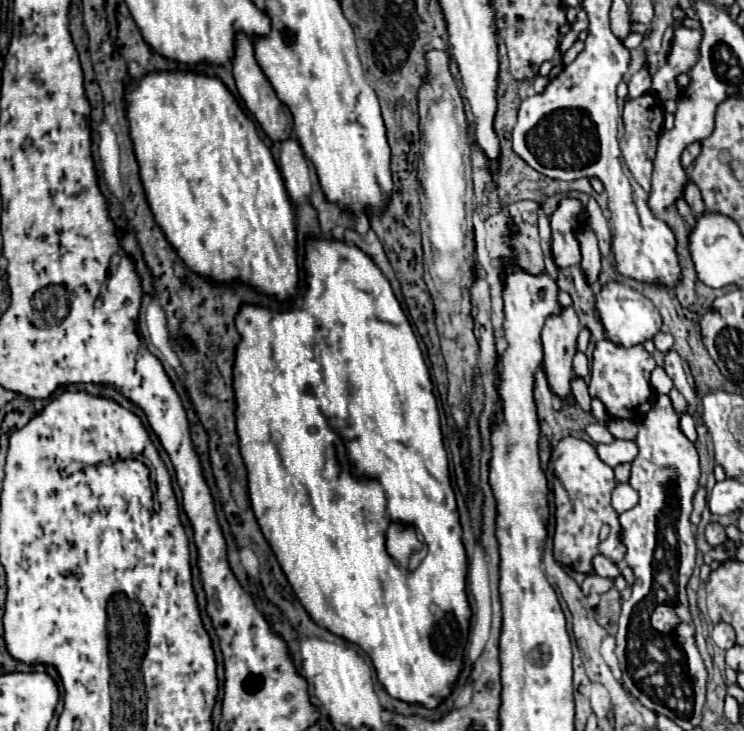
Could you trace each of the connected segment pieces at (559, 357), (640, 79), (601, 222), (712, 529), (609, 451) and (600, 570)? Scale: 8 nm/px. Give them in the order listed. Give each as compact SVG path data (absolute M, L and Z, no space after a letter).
M572 307L562 309L560 315L552 315L542 329L544 349L544 373L552 393L560 399L570 397L570 379L574 379L572 357L576 353L576 339L580 333L578 315Z
M646 63L638 73L632 75L632 79L628 83L630 93L628 93L626 99L634 99L634 97L640 97L640 95L648 93L650 85L652 85L652 77L650 77L650 69L648 69L648 63Z
M590 197L588 205L586 205L586 213L588 213L588 223L590 223L590 229L596 233L598 237L598 243L600 243L600 253L602 257L608 257L610 255L610 249L612 249L612 235L610 235L610 227L608 227L608 221L600 209L600 205L596 203L596 199Z
M708 523L704 535L706 535L706 541L708 541L712 547L722 545L722 543L728 539L728 537L726 537L726 531L724 531L724 527L722 527L720 523Z
M614 441L610 445L598 445L600 459L610 467L616 467L620 463L632 463L636 453L638 447L634 441Z
M596 555L596 557L592 559L592 569L594 569L596 575L608 577L608 579L614 579L614 577L620 575L618 567L616 567L612 561L608 561L604 555Z

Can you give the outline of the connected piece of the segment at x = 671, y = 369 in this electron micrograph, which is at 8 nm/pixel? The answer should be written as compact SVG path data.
M670 349L668 353L666 353L666 359L664 359L664 369L666 369L666 373L672 377L672 381L674 381L674 387L678 387L678 391L686 397L686 401L690 403L690 415L694 415L694 401L696 401L696 393L694 393L694 389L692 389L692 385L686 381L686 371L684 371L684 361L682 361L682 357L674 351L674 349Z

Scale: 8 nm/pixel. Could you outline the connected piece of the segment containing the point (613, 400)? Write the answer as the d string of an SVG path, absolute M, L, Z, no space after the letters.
M602 339L596 343L594 355L592 355L588 391L592 397L602 399L610 417L640 423L652 407L652 403L650 403L650 397L652 397L650 373L654 367L656 367L656 361L644 349L644 345L622 347L622 345L610 343L610 339Z

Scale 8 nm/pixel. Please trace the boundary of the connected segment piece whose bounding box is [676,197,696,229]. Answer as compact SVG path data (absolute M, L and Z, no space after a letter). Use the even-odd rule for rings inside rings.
M681 197L676 201L676 208L681 217L686 221L689 227L692 229L696 224L696 219L693 216L689 205L686 203L684 197Z

